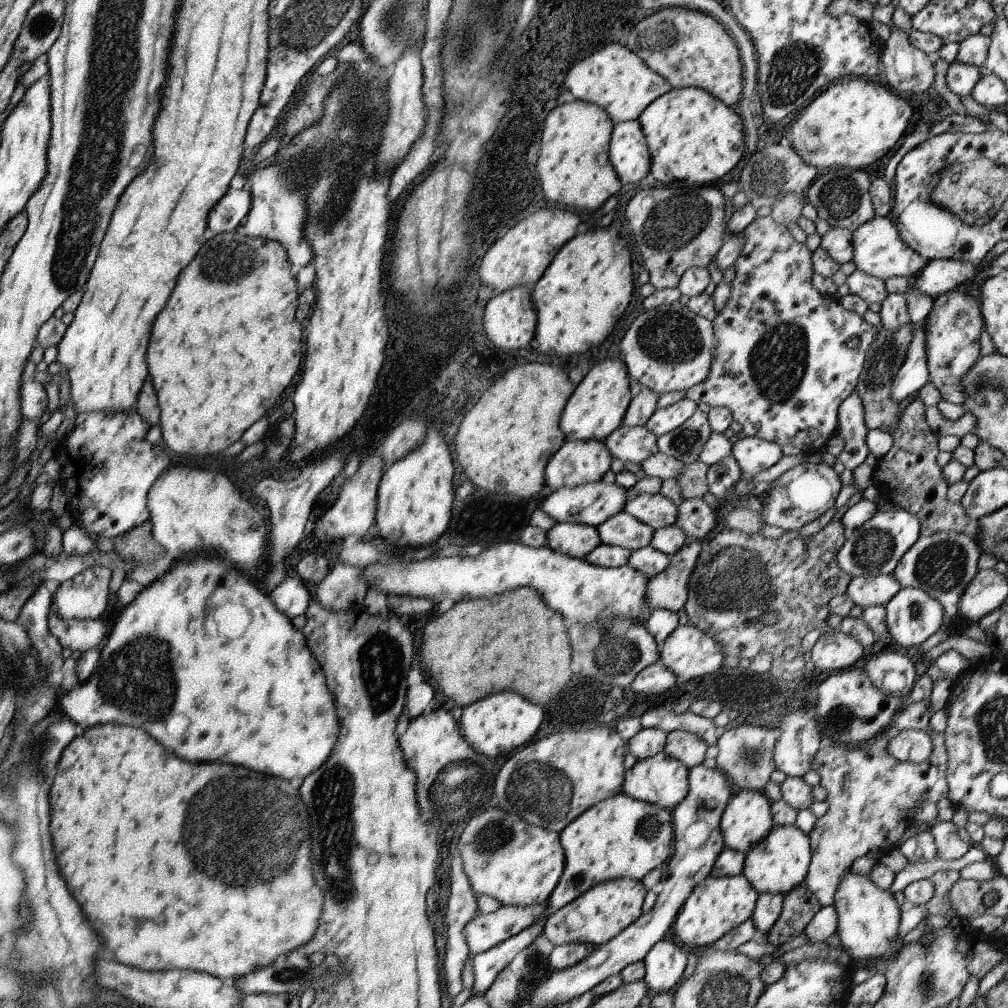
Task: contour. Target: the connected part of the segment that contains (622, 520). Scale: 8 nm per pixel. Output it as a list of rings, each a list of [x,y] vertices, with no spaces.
[[[619,512],[596,527],[602,544],[634,551],[650,545],[653,528],[628,512]]]

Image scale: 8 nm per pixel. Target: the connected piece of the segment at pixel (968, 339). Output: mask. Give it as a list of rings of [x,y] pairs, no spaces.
[[[957,289],[934,297],[931,314],[925,321],[925,354],[929,383],[939,391],[941,399],[964,408],[967,396],[962,380],[982,356],[979,339],[985,325],[980,301]]]

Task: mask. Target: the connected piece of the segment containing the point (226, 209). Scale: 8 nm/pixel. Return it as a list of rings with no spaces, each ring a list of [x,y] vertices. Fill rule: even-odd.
[[[246,188],[232,189],[228,191],[228,198],[212,210],[212,222],[208,222],[208,228],[212,232],[230,232],[242,224],[251,207],[251,196]]]

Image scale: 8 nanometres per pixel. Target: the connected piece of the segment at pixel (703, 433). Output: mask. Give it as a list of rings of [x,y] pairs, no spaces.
[[[697,410],[681,426],[657,437],[658,450],[688,465],[697,462],[710,434],[707,414]]]

